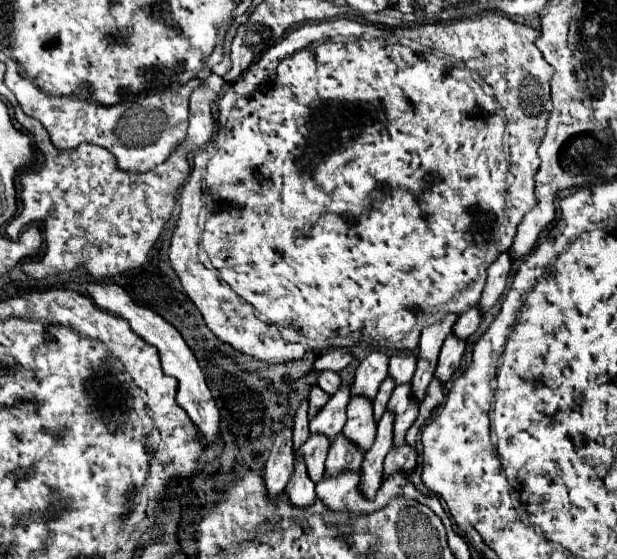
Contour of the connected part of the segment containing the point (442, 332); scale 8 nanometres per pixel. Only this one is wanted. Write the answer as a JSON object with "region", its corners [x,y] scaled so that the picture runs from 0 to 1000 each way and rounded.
{"region":[[[724,558],[715,576],[705,576],[705,580],[699,580],[699,583],[686,587],[682,612],[679,612],[676,665],[673,665],[669,676],[666,676],[669,705],[673,705],[679,716],[689,708],[689,698],[692,698],[695,683],[702,680],[715,619],[718,619],[724,597],[728,597],[728,594],[734,590],[734,583],[741,580],[741,569],[744,569],[744,565],[741,565],[737,558]]]}

